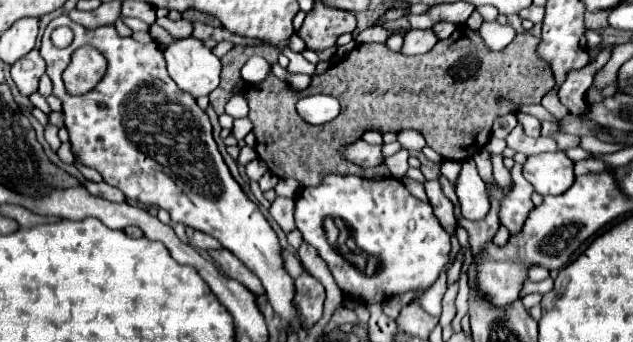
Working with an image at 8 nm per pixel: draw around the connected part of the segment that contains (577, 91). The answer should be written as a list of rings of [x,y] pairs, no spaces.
[[[602,49],[600,55],[596,57],[594,63],[588,63],[580,69],[572,69],[568,71],[566,75],[566,81],[560,85],[560,91],[558,91],[558,97],[560,101],[571,110],[572,113],[583,114],[587,109],[586,101],[584,101],[584,93],[586,89],[590,89],[592,81],[594,81],[594,75],[598,73],[598,69],[608,63],[610,59],[610,49]]]

